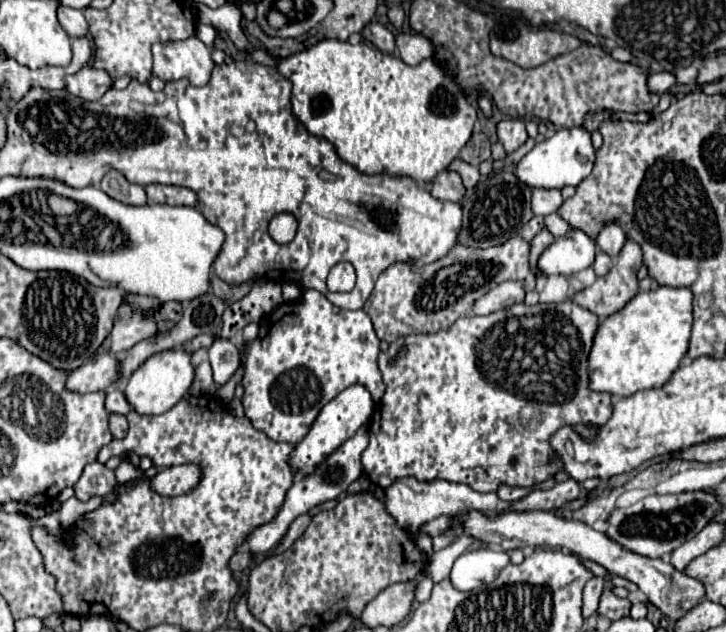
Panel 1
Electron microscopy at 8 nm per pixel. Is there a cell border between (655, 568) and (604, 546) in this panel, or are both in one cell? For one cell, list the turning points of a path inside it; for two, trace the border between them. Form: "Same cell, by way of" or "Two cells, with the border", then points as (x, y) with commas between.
Same cell, by way of (640, 565), (613, 566)

